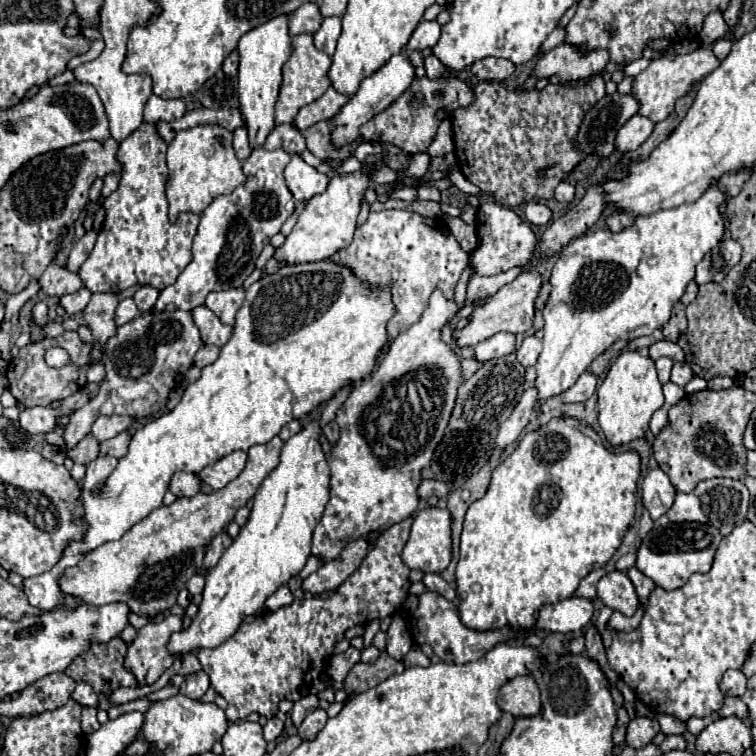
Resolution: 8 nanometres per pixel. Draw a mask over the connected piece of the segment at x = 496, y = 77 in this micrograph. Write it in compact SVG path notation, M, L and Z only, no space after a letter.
M486 57L476 61L472 67L474 75L480 81L504 81L506 77L510 77L514 73L514 63L510 63L508 59L496 59L496 57Z

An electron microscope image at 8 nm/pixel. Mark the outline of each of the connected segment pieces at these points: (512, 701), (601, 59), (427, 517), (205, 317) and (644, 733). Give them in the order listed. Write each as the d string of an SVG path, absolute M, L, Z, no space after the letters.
M514 677L508 681L498 695L498 707L514 717L532 717L540 713L540 689L536 681L526 677Z
M562 43L538 59L534 73L536 77L558 75L562 81L576 81L602 73L608 61L608 49L584 49L584 45Z
M424 507L416 513L410 539L402 551L402 561L410 569L420 569L424 573L442 573L452 561L452 515L448 509Z
M200 305L192 311L194 315L194 323L198 325L200 329L200 335L202 335L202 341L206 345L216 345L216 347L224 347L224 343L232 337L232 331L234 327L232 325L226 325L226 323L220 323L220 319L206 307L206 305Z
M636 717L630 721L628 725L628 733L626 733L626 743L634 749L642 749L646 747L654 735L660 731L660 725L656 719L648 719L648 717Z

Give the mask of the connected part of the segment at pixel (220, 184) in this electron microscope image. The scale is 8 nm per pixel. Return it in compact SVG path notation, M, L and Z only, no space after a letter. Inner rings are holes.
M206 123L178 131L168 147L166 161L170 169L166 185L166 195L170 203L168 209L170 221L176 221L178 213L182 211L202 213L212 203L214 197L228 195L246 181L246 175L242 173L242 163L236 159L232 149L232 133L220 125Z

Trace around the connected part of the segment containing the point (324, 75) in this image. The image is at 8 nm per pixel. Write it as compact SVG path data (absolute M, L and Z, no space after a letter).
M300 33L296 37L292 37L292 57L286 61L284 65L284 81L282 81L282 87L280 87L280 95L278 95L278 101L276 101L276 125L292 125L296 113L320 99L324 95L324 91L332 85L330 83L330 77L328 77L328 71L330 71L330 65L332 65L332 59L324 53L324 51L318 51L314 47L314 39L310 33Z

